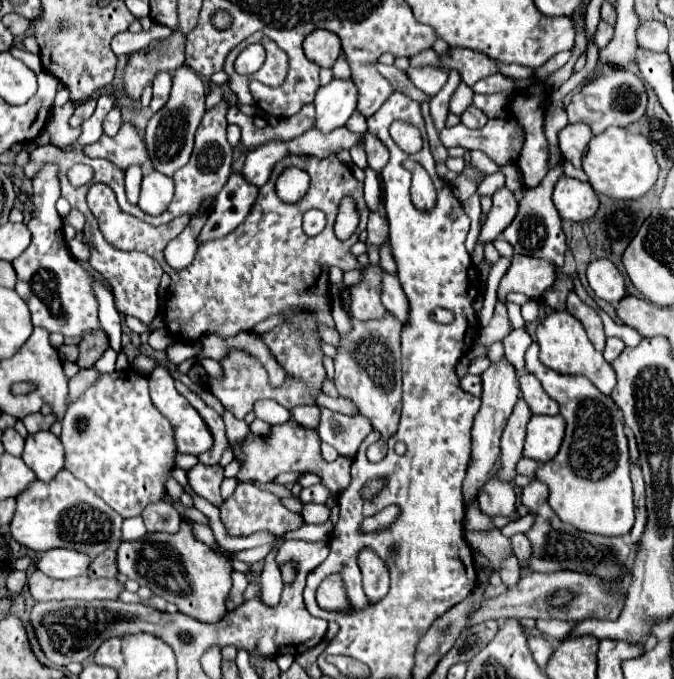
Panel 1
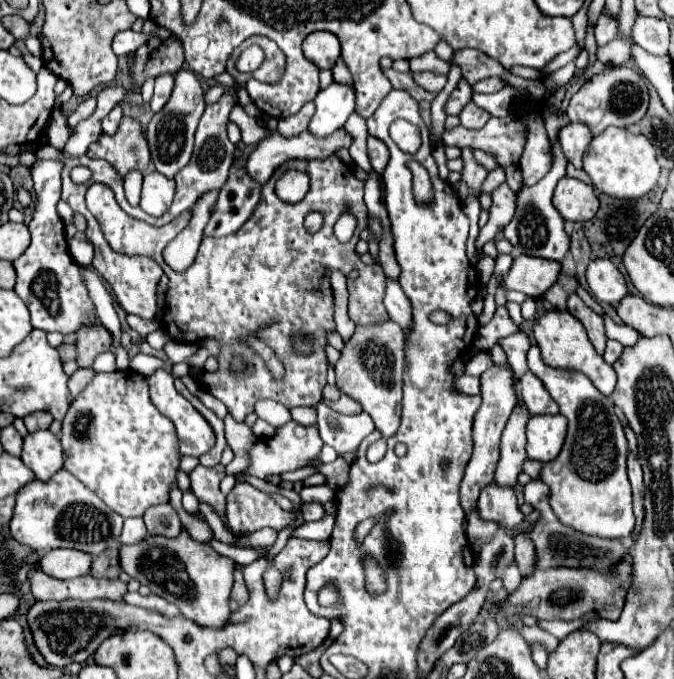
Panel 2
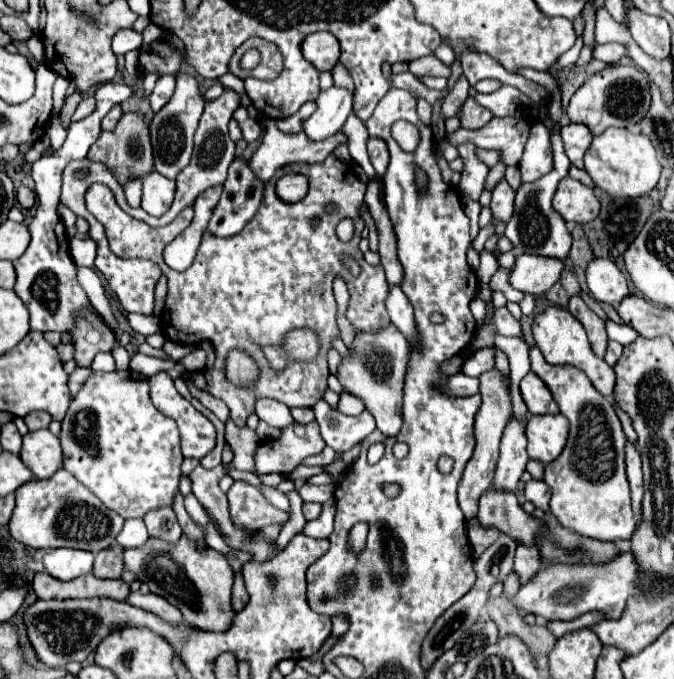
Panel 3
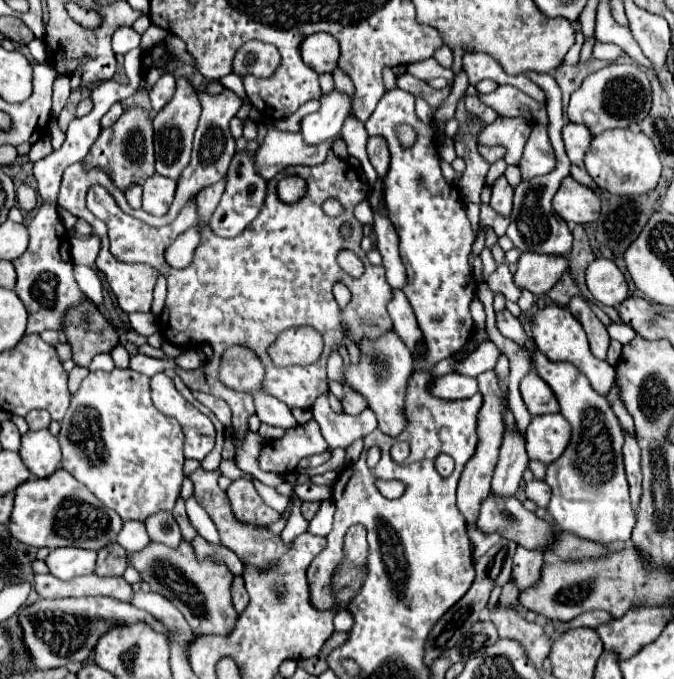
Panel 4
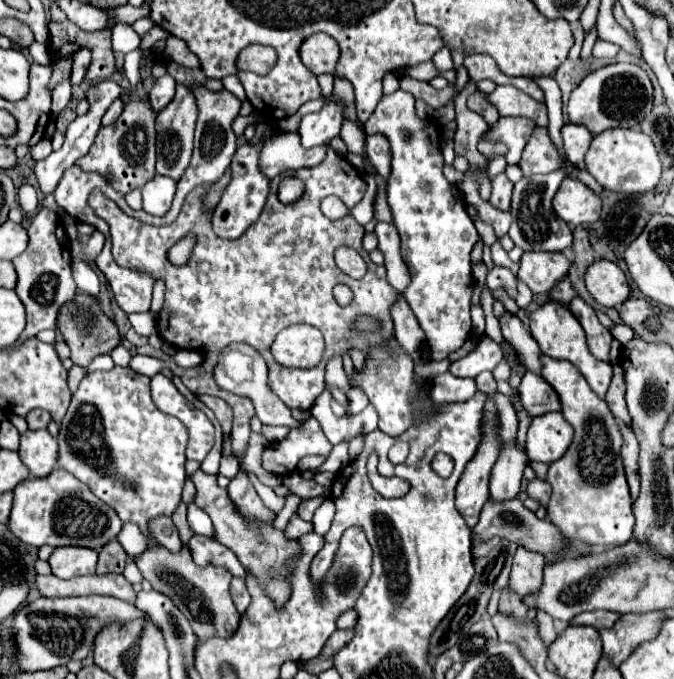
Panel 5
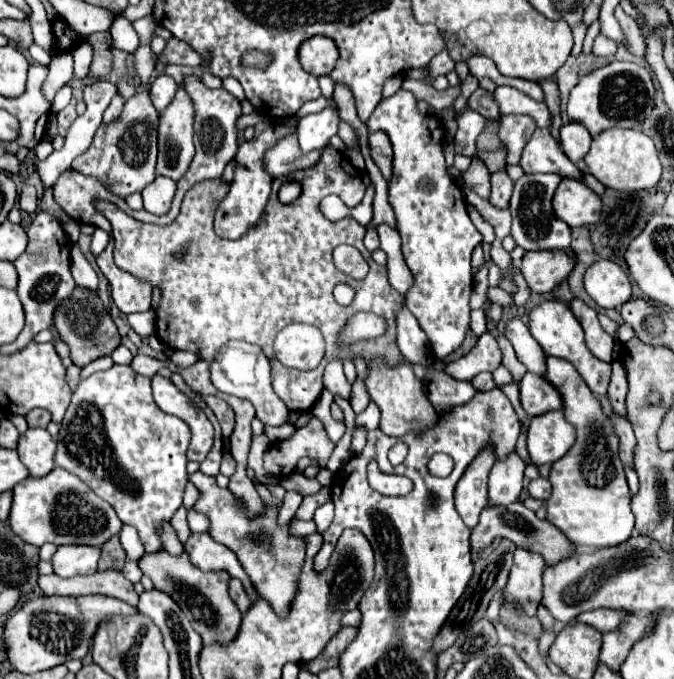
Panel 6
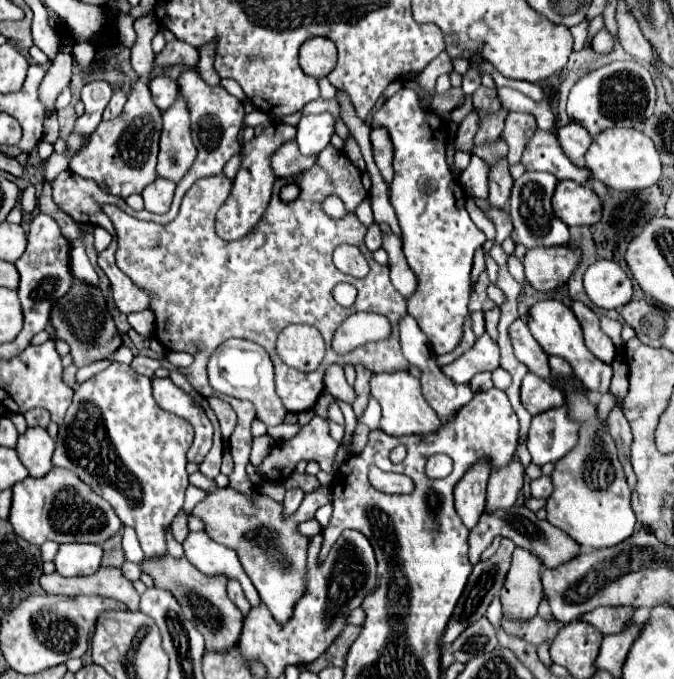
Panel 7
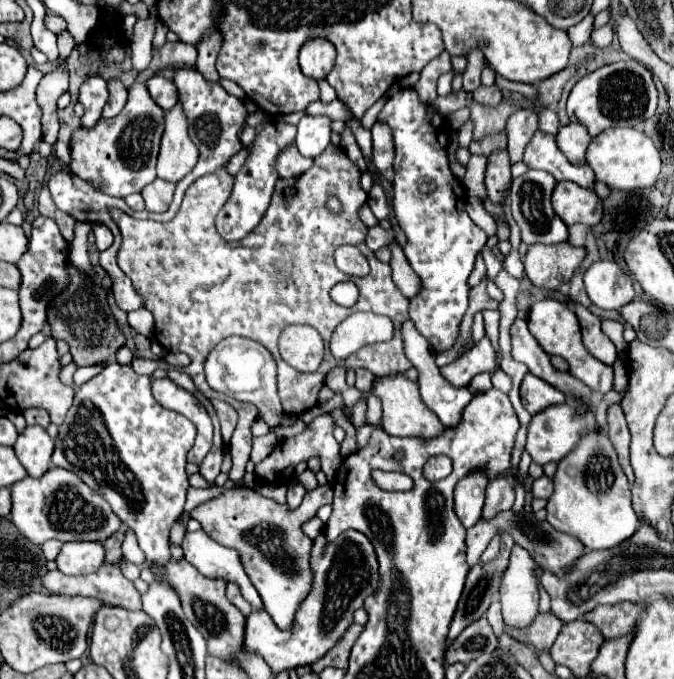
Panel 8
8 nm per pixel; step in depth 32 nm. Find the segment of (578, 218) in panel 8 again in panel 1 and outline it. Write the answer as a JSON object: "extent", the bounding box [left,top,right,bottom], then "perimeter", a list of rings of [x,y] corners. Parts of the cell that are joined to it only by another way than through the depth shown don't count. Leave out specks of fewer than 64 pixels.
{"extent":[552,176,598,222],"perimeter":[[[562,176],[554,188],[552,202],[564,220],[584,222],[596,214],[598,196],[588,182]]]}

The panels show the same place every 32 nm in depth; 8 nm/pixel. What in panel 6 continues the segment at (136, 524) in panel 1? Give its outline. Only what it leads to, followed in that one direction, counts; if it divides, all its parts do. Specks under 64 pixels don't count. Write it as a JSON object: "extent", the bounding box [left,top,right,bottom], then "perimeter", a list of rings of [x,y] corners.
{"extent":[120,526,144,562],"perimeter":[[[122,526],[120,542],[122,542],[122,548],[124,548],[128,560],[138,562],[140,556],[144,556],[144,548],[142,548],[142,542],[140,542],[138,532],[136,532],[134,526]]]}

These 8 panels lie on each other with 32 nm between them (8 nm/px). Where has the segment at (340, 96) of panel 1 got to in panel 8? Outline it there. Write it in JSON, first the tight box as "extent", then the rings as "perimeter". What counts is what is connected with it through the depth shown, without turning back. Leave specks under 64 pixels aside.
{"extent":[296,116,330,158],"perimeter":[[[304,116],[298,124],[296,148],[306,158],[320,156],[330,144],[330,118],[326,116]]]}

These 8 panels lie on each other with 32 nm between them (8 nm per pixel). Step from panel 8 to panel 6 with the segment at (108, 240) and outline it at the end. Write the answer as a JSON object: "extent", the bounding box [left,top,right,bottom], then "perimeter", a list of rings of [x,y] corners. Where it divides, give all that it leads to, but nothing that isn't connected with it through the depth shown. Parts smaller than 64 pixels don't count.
{"extent":[92,228,110,254],"perimeter":[[[96,228],[96,232],[92,234],[92,254],[100,254],[106,246],[108,246],[108,242],[110,242],[110,234],[108,232],[104,232],[104,230],[100,230],[100,228]]]}

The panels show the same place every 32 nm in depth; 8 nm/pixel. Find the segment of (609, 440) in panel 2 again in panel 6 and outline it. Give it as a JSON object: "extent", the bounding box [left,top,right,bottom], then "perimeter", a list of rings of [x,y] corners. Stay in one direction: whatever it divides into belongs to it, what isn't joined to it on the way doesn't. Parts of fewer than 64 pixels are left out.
{"extent":[546,356,634,548],"perimeter":[[[548,356],[546,364],[548,364],[546,380],[550,380],[560,390],[562,400],[564,400],[566,420],[572,422],[576,426],[576,432],[578,432],[576,444],[560,460],[556,460],[552,464],[552,472],[550,472],[548,480],[552,482],[554,490],[552,490],[552,496],[546,502],[548,522],[552,522],[556,528],[560,528],[578,546],[606,548],[606,546],[622,544],[624,540],[628,540],[632,536],[634,514],[630,510],[630,490],[628,490],[628,484],[626,484],[624,466],[618,458],[618,440],[616,440],[616,436],[612,436],[612,424],[602,414],[600,402],[592,396],[590,388],[580,380],[580,376],[576,376],[576,370],[572,368],[572,364],[568,364],[566,360],[554,358],[554,356]]]}

